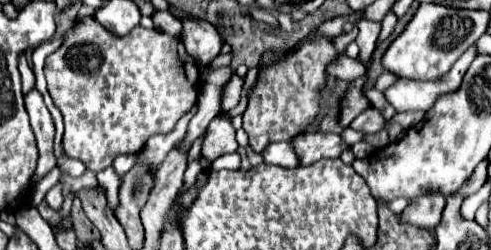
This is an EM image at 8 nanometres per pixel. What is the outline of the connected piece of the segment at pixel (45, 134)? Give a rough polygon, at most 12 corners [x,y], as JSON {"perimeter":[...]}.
{"perimeter":[[37,88],[25,94],[25,108],[37,138],[39,162],[33,186],[57,164],[55,126]]}

